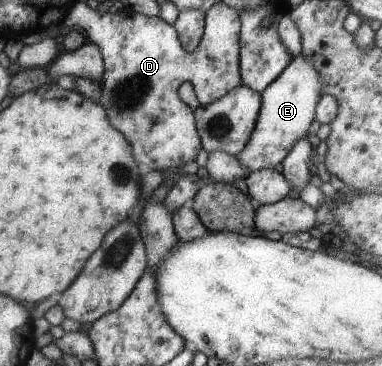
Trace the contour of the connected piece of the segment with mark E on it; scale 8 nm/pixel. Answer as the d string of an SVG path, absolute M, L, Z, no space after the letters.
M302 52L283 70L282 75L262 93L262 109L255 130L241 153L236 155L238 164L249 171L275 169L290 155L295 144L308 134L321 101L323 82L319 70Z

